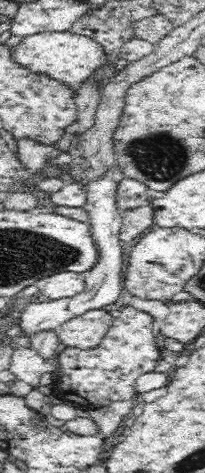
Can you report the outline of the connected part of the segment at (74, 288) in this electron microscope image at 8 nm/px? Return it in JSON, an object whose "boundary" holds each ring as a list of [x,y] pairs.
{"boundary":[[[60,271],[38,279],[35,285],[48,299],[74,297],[85,290],[85,274],[72,271]]]}

